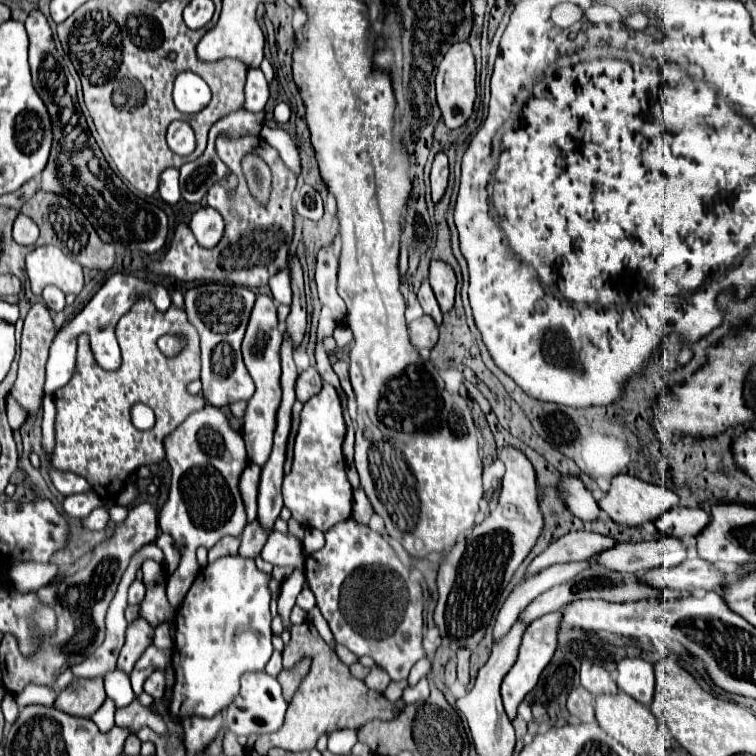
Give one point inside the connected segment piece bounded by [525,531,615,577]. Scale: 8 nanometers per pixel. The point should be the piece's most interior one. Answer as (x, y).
(578, 546)

